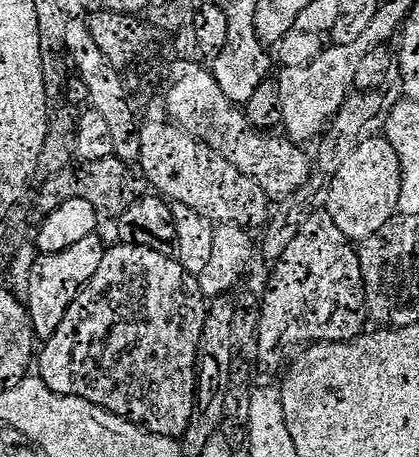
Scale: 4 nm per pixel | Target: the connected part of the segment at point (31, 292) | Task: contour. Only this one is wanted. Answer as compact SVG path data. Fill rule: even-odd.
M92 234L63 253L57 254L54 258L39 262L32 269L26 283L26 288L28 288L26 304L32 321L33 334L37 338L40 337L40 340L47 341L53 337L74 298L84 288L82 285L84 279L94 277L98 273L98 268L102 265L102 259L106 252L105 245L103 246L98 238L97 234Z

